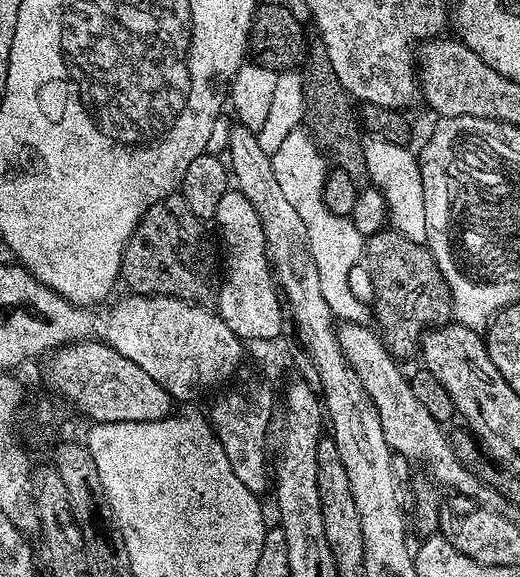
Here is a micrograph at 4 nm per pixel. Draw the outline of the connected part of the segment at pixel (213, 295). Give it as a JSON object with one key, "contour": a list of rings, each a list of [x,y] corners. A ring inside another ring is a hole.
{"contour":[[[179,192],[173,193],[168,198],[163,198],[157,204],[153,204],[152,206],[150,206],[149,209],[147,209],[147,211],[145,212],[145,216],[137,224],[137,228],[133,232],[133,236],[129,236],[129,240],[127,241],[127,246],[123,250],[123,259],[121,260],[121,268],[119,269],[122,285],[124,284],[127,285],[128,288],[131,289],[128,291],[130,291],[130,293],[135,296],[158,296],[160,298],[180,298],[180,300],[182,300],[183,302],[194,302],[196,306],[205,306],[208,308],[214,307],[216,303],[218,303],[219,301],[219,290],[220,290],[220,281],[221,281],[221,258],[220,255],[217,253],[216,243],[213,241],[213,238],[212,238],[213,243],[211,243],[211,238],[209,235],[207,235],[207,230],[203,226],[206,226],[204,219],[198,218],[197,216],[193,216],[193,212],[189,208],[189,204],[185,204],[185,200],[183,199],[182,193]]]}

